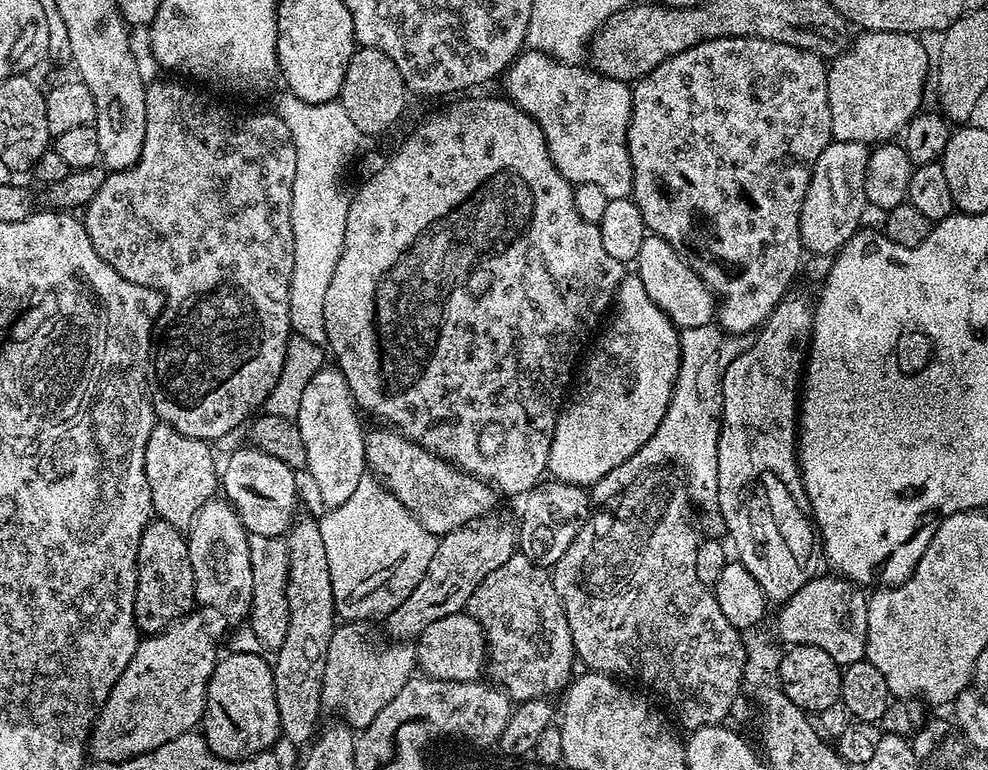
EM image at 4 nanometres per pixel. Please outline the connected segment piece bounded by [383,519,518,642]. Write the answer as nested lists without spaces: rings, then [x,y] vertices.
[[[495,520],[455,528],[453,532],[447,532],[437,539],[434,558],[430,558],[430,566],[426,566],[422,582],[418,582],[410,598],[406,598],[402,606],[389,612],[383,621],[384,628],[392,635],[393,641],[415,641],[426,630],[426,626],[430,626],[430,622],[438,622],[438,618],[465,611],[470,602],[470,594],[474,594],[474,590],[482,586],[482,578],[517,555],[517,525]]]

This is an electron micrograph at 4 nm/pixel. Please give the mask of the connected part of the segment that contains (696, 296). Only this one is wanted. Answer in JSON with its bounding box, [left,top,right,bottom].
[634,236,718,329]

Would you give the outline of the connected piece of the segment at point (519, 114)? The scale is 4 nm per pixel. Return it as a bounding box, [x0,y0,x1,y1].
[324,96,626,498]

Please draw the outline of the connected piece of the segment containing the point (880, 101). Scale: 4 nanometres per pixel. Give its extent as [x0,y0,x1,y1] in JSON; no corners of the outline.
[828,32,930,146]

